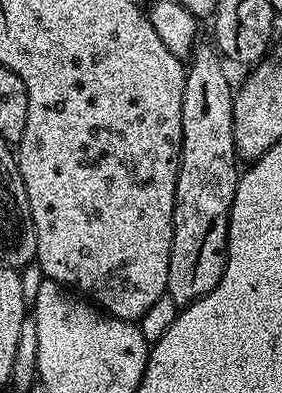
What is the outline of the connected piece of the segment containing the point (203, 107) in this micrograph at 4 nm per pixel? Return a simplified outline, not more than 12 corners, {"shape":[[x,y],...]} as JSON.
{"shape":[[186,62],[167,297],[206,296],[228,259],[234,82]]}

